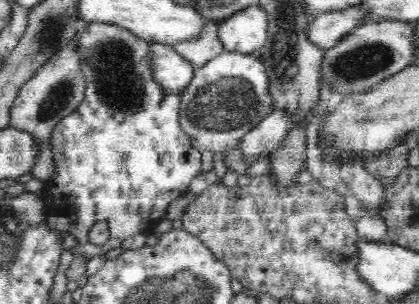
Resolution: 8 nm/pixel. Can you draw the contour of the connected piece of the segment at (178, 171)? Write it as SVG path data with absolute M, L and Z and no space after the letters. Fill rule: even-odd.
M111 23L80 24L77 33L78 38L80 38L80 44L86 48L84 52L85 64L83 64L83 75L87 79L86 98L83 100L83 104L79 106L77 112L63 118L52 131L50 144L53 157L53 162L51 162L53 165L53 176L49 176L49 178L43 180L43 186L41 186L38 194L40 200L47 207L49 214L57 214L58 216L69 214L73 216L73 225L67 231L66 238L67 241L74 238L77 240L76 246L71 249L73 258L81 257L83 261L88 262L91 258L95 258L95 256L105 254L112 248L119 247L121 242L127 237L152 231L154 226L167 215L169 204L186 194L189 191L190 182L201 173L201 153L195 151L188 144L188 141L184 140L184 136L182 136L178 118L180 98L171 97L169 94L163 93L163 90L160 90L160 86L153 81L148 66L147 43L145 41L137 38L127 29L112 25ZM97 222L106 222L110 232L109 239L102 245L91 243L87 236L89 230Z

